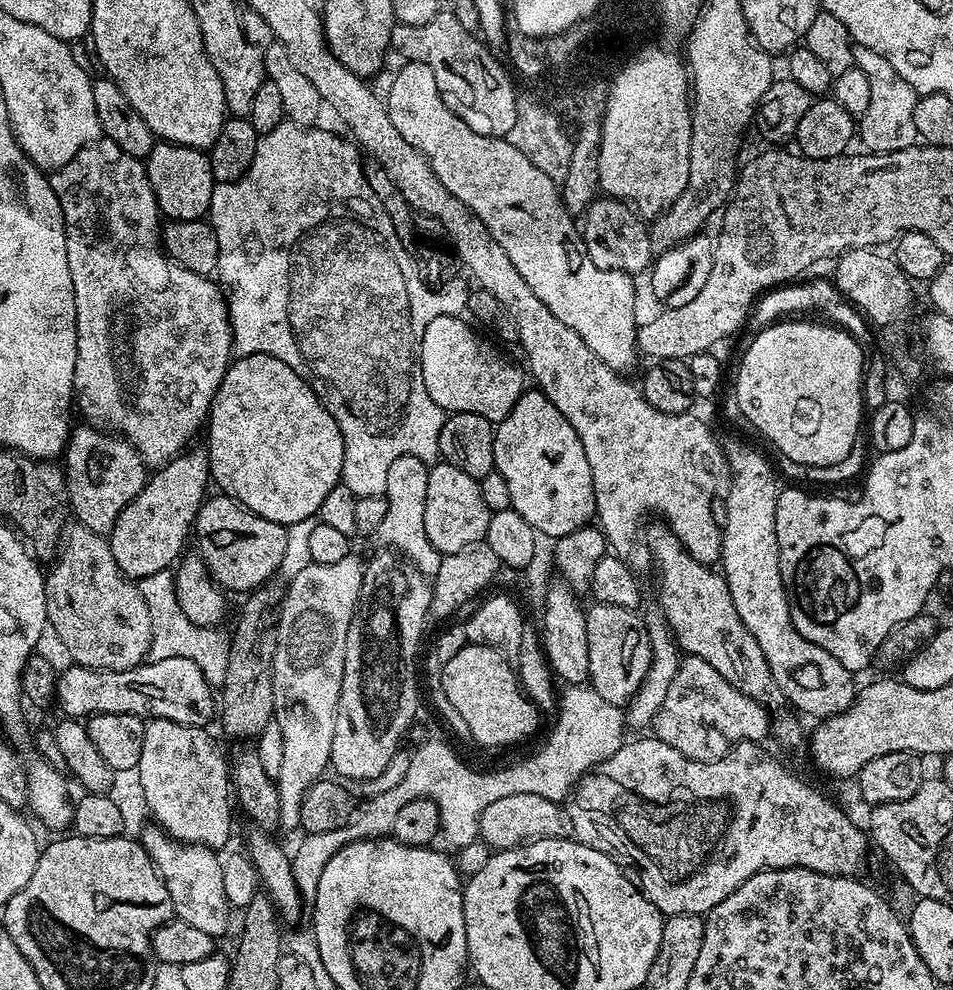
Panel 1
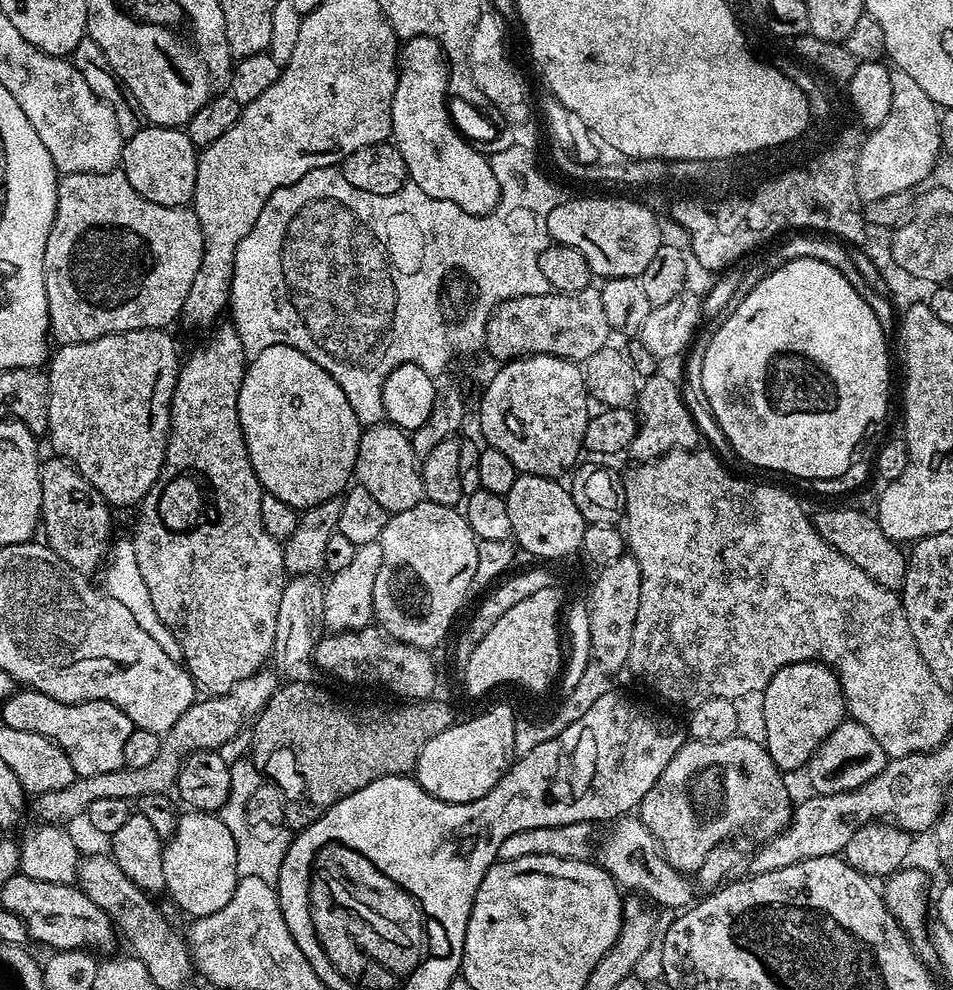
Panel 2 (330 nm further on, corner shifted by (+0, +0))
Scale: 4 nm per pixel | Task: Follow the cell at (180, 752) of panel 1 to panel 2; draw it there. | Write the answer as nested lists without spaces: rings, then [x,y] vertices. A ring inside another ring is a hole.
[[[185,811],[177,817],[177,831],[164,844],[162,870],[167,895],[190,918],[217,913],[230,902],[236,889],[237,847],[234,836],[226,829],[219,815],[208,812]]]

